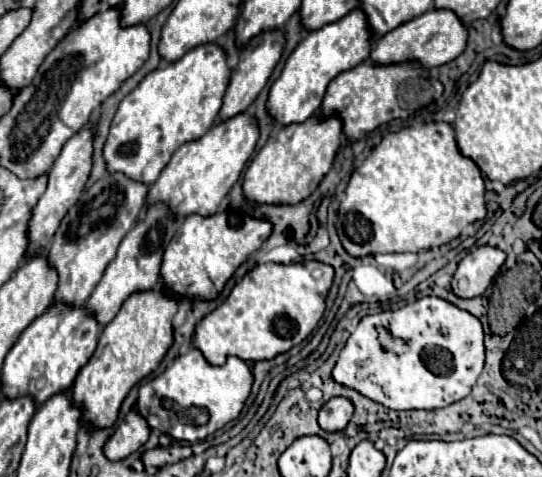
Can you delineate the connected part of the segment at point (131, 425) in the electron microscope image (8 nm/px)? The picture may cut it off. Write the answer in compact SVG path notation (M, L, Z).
M129 411L125 419L121 421L121 425L115 429L113 437L105 445L107 459L119 461L119 459L129 457L149 439L149 433L151 429L147 421L137 411Z

